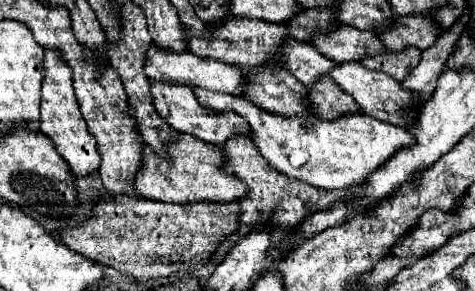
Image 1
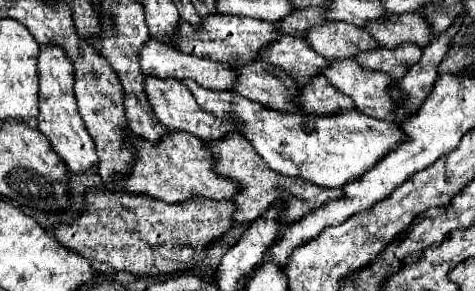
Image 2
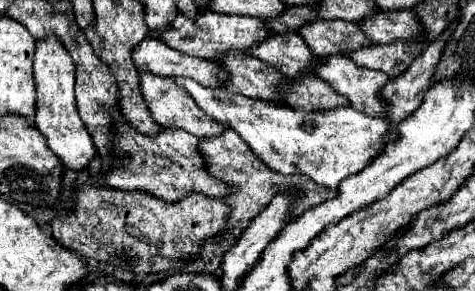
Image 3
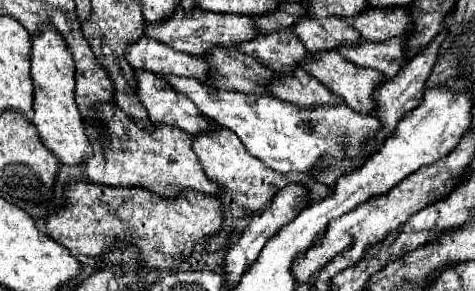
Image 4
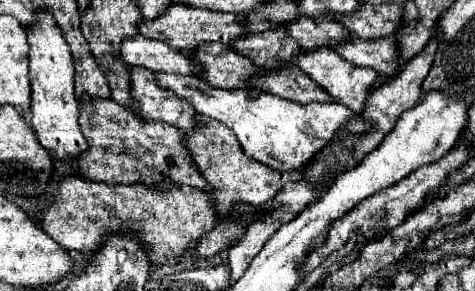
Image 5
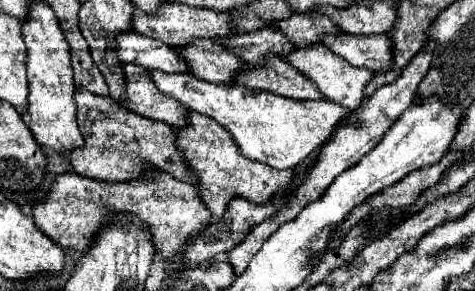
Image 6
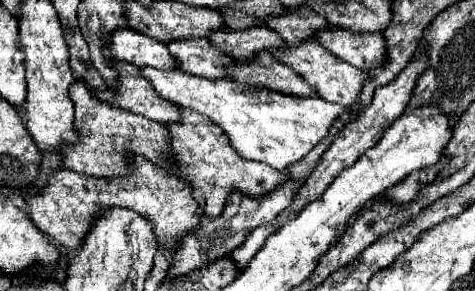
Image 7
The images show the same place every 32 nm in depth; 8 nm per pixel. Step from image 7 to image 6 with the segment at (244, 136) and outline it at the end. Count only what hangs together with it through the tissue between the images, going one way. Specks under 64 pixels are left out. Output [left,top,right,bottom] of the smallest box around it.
[148,70,350,170]

